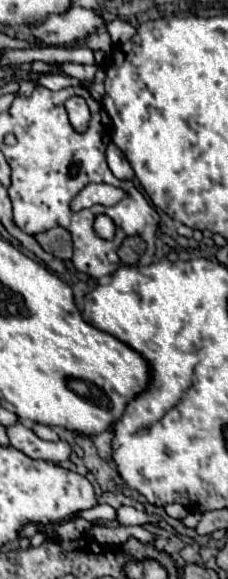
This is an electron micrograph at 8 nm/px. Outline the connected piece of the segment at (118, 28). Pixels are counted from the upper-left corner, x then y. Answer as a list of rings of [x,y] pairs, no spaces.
[[[120,19],[110,22],[106,26],[106,30],[113,43],[117,45],[127,42],[136,34],[136,28]]]

